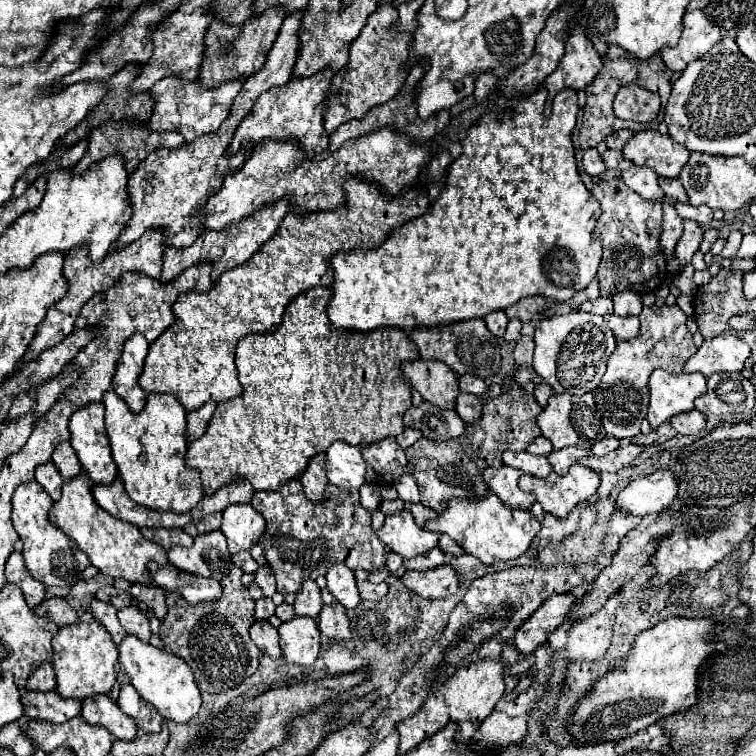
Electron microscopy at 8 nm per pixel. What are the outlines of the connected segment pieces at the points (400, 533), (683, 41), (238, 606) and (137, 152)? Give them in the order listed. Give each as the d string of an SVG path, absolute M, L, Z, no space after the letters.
M407 511L387 515L377 535L385 545L391 547L391 551L399 553L403 559L423 555L437 545L437 533L415 525L413 515Z
M687 11L679 43L663 49L661 55L671 71L683 71L691 61L705 55L717 41L721 41L721 27L709 21L703 11Z
M233 565L229 575L221 581L223 597L219 601L203 603L203 605L187 605L179 593L167 593L169 613L161 625L161 641L169 647L171 653L185 659L185 663L193 669L197 687L209 693L221 693L241 685L247 677L257 671L257 663L261 651L249 637L249 627L253 625L253 607L247 587L241 583L243 571Z
M109 121L107 125L99 125L99 129L93 129L91 135L89 135L89 149L87 153L81 157L81 161L73 167L75 173L81 173L83 169L87 169L91 163L95 161L101 161L103 157L107 155L125 155L125 167L129 173L133 173L137 169L137 165L147 157L147 153L155 151L155 149L161 149L161 147L179 147L183 145L183 135L175 133L175 131L167 131L167 133L155 133L153 129L147 129L147 123L143 125L131 125L131 121L123 121L123 125L115 125L115 121Z

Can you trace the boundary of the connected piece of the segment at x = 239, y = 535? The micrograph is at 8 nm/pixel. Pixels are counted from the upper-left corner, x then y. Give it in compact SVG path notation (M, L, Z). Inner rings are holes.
M251 503L231 505L223 511L221 533L227 537L229 553L249 549L251 545L257 543L263 531L265 531L265 519L259 511L253 509Z

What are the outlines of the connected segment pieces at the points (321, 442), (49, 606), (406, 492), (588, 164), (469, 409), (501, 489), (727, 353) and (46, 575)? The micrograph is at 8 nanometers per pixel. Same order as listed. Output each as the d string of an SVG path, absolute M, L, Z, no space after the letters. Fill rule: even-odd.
M313 287L307 289L305 293L301 293L299 297L295 297L283 315L281 325L271 331L271 333L249 333L247 337L243 337L237 343L237 355L235 355L235 365L239 371L239 381L243 385L243 395L239 399L233 399L233 403L217 403L217 409L209 421L209 427L205 431L203 437L199 437L197 441L193 441L187 449L185 461L187 467L197 469L201 473L201 483L203 483L203 491L215 493L221 485L231 483L239 477L249 479L251 485L257 491L277 491L285 481L299 477L301 471L307 467L307 461L315 455L325 451L333 441L341 439L349 445L367 445L373 441L381 441L387 437L397 437L399 433L403 433L405 425L403 425L403 413L411 407L411 385L407 385L407 381L401 377L401 363L405 361L415 361L419 357L415 343L409 339L407 333L403 333L401 329L373 329L367 333L347 333L347 331L339 331L331 325L331 321L327 321L327 301L331 299L331 289L327 287Z
M53 597L53 599L45 599L41 605L35 607L35 613L41 617L49 617L51 621L55 621L59 627L63 625L73 625L77 623L77 613L75 609L71 609L71 605L65 599Z
M403 475L397 483L395 483L395 489L399 491L399 497L407 503L419 503L421 497L419 497L419 489L417 489L417 483L415 483L415 477L413 475Z
M587 149L585 155L583 155L583 169L591 175L591 177L597 177L601 175L607 167L603 165L603 159L601 155L597 153L597 149Z
M461 393L457 397L457 407L455 411L461 415L461 419L465 423L471 423L471 421L479 421L481 417L481 411L483 411L483 397L473 397L471 393Z
M501 465L501 467L489 467L483 473L485 483L489 485L489 489L507 505L507 507L523 507L529 509L535 503L535 495L533 493L525 493L517 487L519 477L523 475L521 469L509 467L509 465Z
M731 333L717 335L713 339L703 341L695 355L689 357L683 371L685 373L703 373L705 377L713 373L725 371L741 371L745 361L749 359L751 349Z
M35 479L25 481L13 493L11 519L13 519L15 531L19 533L23 541L23 557L25 557L25 565L31 577L43 583L45 587L53 587L53 585L71 587L77 579L81 579L81 573L89 565L89 559L85 557L85 553L77 547L73 539L67 539L65 533L61 533L55 525L49 523L47 513L51 505L53 505L51 497Z

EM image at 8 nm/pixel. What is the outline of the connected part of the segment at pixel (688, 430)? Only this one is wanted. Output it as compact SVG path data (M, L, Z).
M697 409L671 417L671 425L681 435L697 435L705 427L705 415Z

